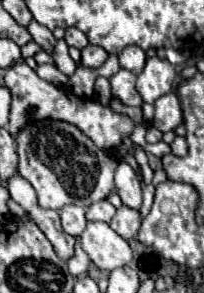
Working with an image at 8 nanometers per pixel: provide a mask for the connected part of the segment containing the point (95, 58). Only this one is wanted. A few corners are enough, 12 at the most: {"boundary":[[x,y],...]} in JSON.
{"boundary":[[85,46],[81,50],[81,64],[99,68],[107,60],[101,46]]}

